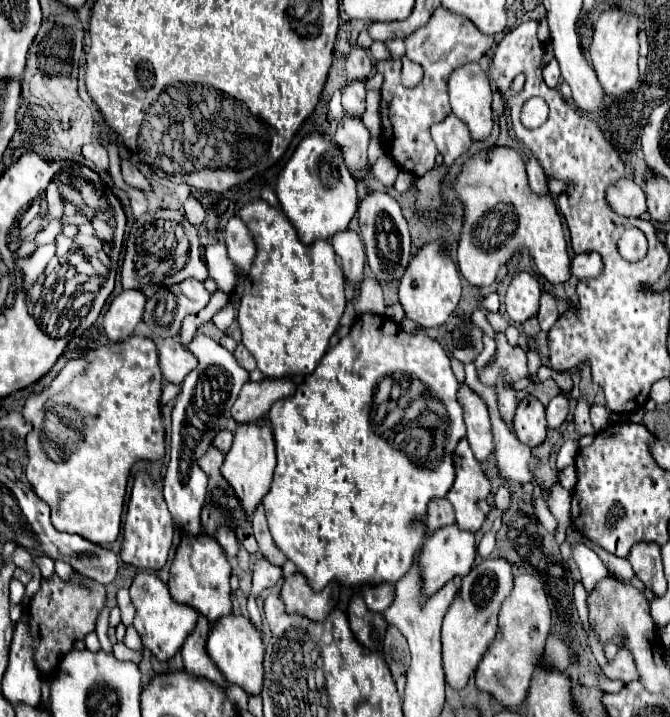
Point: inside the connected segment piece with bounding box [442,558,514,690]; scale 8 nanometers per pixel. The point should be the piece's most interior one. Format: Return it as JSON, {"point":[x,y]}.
{"point":[469,627]}

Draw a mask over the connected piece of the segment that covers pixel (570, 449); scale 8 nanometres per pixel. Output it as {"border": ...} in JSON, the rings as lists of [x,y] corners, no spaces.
{"border":[[[568,438],[564,440],[560,452],[558,452],[558,458],[556,458],[556,474],[560,474],[566,466],[574,464],[574,458],[576,458],[576,452],[578,452],[578,446],[576,446],[576,440]]]}

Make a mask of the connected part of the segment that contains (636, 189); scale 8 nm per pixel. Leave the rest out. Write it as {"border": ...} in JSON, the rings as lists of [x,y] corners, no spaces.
{"border":[[[618,180],[618,184],[606,190],[610,208],[624,218],[640,218],[646,214],[646,194],[634,180]]]}

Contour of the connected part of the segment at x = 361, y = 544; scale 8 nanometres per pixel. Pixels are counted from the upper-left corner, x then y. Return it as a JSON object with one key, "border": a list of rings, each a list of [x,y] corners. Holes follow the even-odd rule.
{"border":[[[366,314],[366,316],[358,316],[356,322],[352,324],[348,336],[340,338],[342,346],[334,346],[326,352],[326,356],[322,358],[322,364],[318,364],[318,370],[314,374],[310,374],[296,390],[294,396],[286,398],[286,400],[278,400],[274,404],[274,408],[270,408],[270,412],[266,414],[266,420],[270,422],[272,426],[272,432],[274,432],[274,444],[276,444],[276,458],[278,458],[278,464],[276,464],[276,470],[274,470],[274,480],[272,480],[272,486],[270,486],[270,492],[264,496],[262,500],[262,506],[266,508],[264,514],[266,514],[266,520],[268,520],[268,528],[270,528],[270,534],[276,542],[276,546],[288,556],[288,560],[292,560],[298,568],[298,572],[302,576],[306,576],[306,582],[310,584],[312,590],[322,590],[328,582],[336,580],[340,582],[342,586],[350,586],[354,590],[360,590],[362,586],[366,584],[382,584],[382,582],[398,582],[410,568],[412,568],[412,562],[414,562],[414,556],[420,552],[422,544],[424,544],[424,538],[426,538],[426,526],[424,526],[424,516],[426,516],[426,508],[432,500],[436,498],[444,498],[446,492],[450,490],[450,486],[454,484],[454,448],[458,444],[458,440],[462,440],[466,436],[466,426],[462,422],[462,406],[460,402],[456,400],[456,392],[458,392],[458,380],[454,378],[452,374],[452,368],[450,368],[450,360],[448,360],[448,354],[446,350],[432,338],[428,338],[426,334],[422,332],[416,332],[416,334],[406,334],[394,320],[390,318],[382,318],[382,316],[372,316],[372,314]],[[396,376],[406,376],[406,378],[416,378],[420,380],[428,392],[432,396],[436,396],[448,410],[448,416],[450,416],[450,422],[448,422],[448,434],[436,434],[432,428],[420,428],[410,422],[402,422],[396,412],[392,412],[392,404],[396,402],[396,396],[392,396],[392,388],[396,386]]]}

